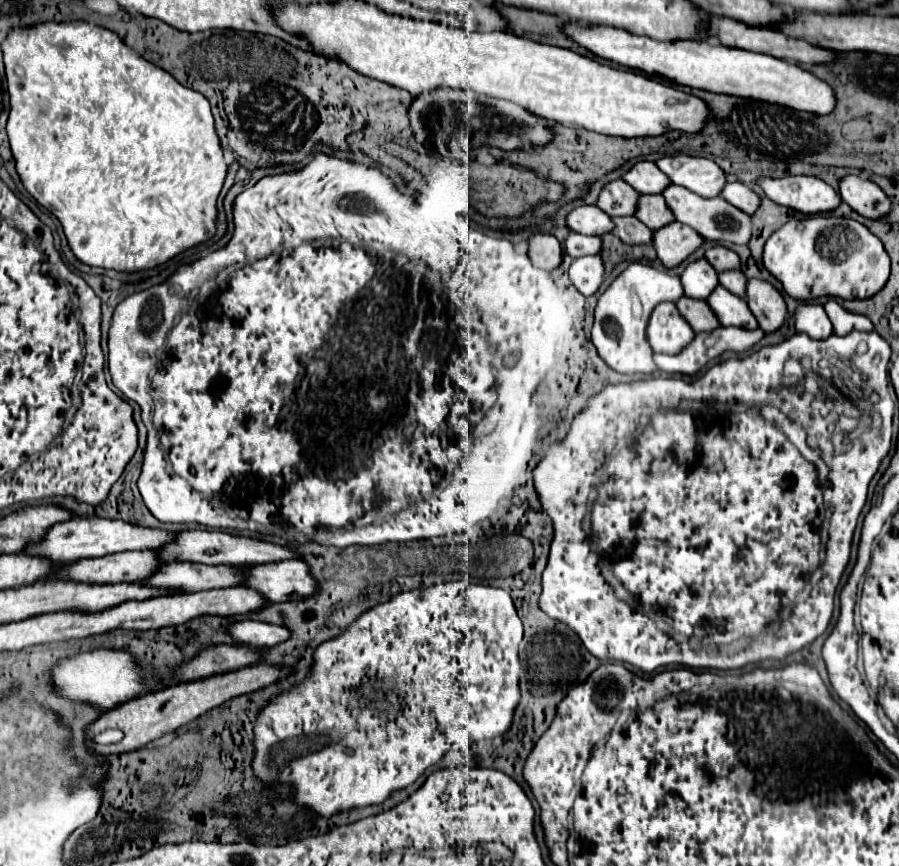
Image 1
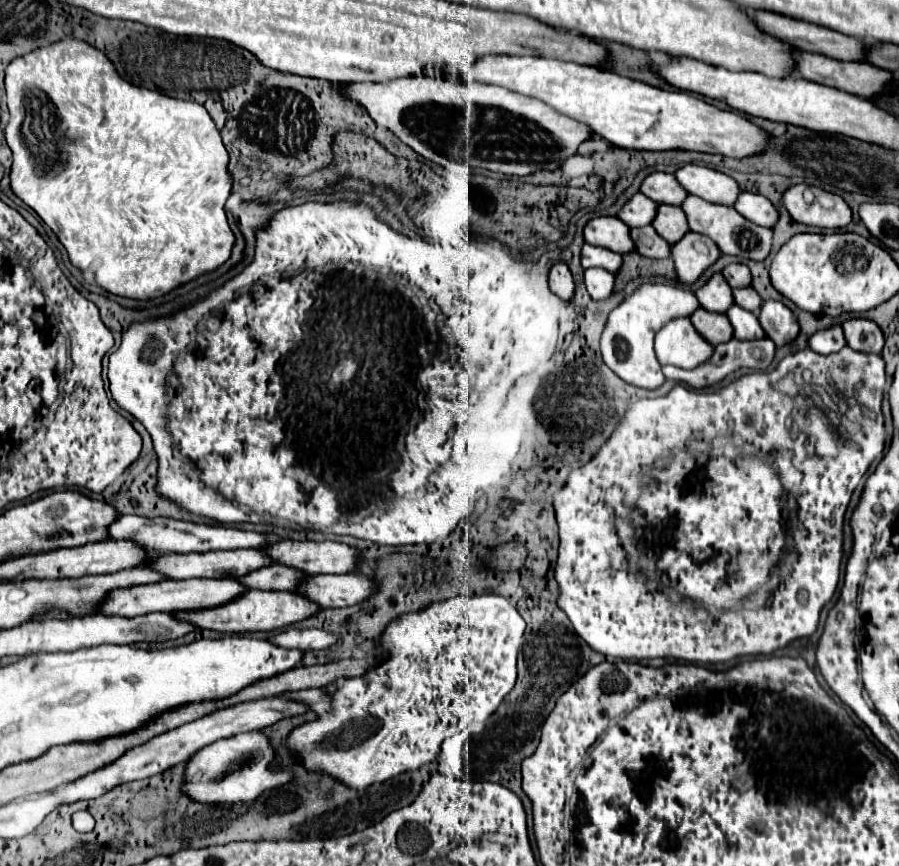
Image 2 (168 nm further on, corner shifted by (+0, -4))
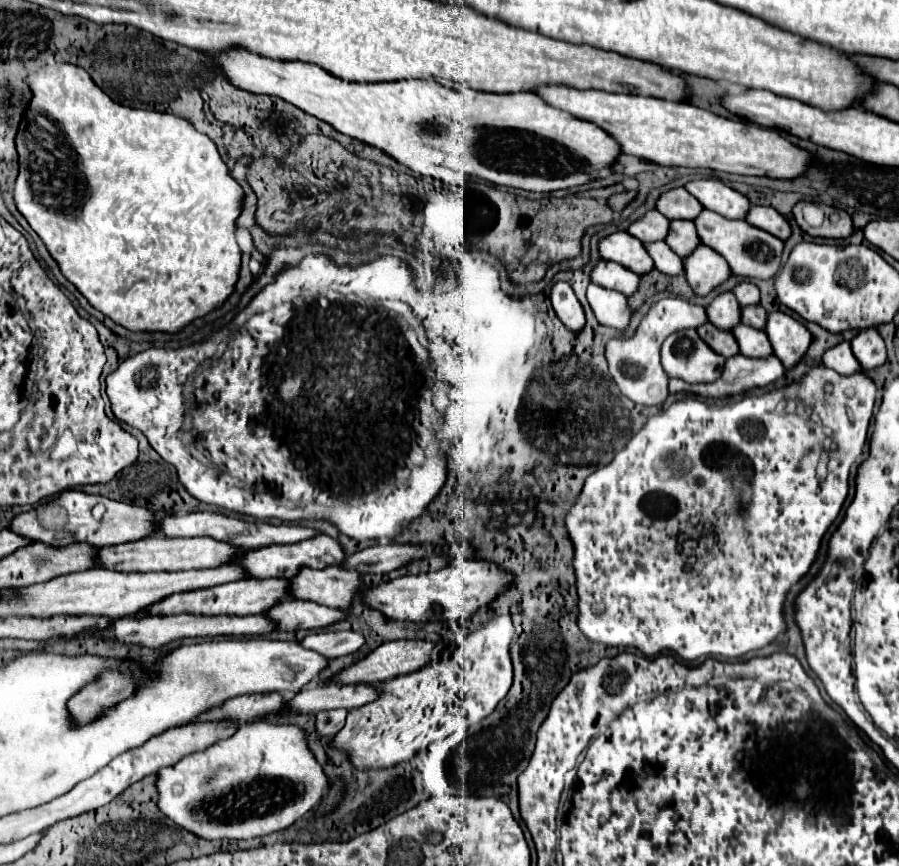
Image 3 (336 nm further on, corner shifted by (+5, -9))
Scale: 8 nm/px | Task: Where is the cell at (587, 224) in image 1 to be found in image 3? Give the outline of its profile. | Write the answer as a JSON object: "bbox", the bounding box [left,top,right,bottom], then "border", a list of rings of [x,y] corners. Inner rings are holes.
{"bbox":[598,232,654,274],"border":[[[614,232],[610,236],[600,238],[598,252],[604,260],[614,260],[636,274],[646,274],[646,270],[654,268],[654,262],[646,254],[642,242],[628,232]]]}

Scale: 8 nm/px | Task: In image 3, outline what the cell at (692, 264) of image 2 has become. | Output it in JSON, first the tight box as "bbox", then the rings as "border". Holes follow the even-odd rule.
{"bbox":[684,244,730,296],"border":[[[700,244],[684,258],[684,274],[690,288],[698,296],[706,296],[714,286],[722,284],[730,276],[730,266],[710,246]]]}

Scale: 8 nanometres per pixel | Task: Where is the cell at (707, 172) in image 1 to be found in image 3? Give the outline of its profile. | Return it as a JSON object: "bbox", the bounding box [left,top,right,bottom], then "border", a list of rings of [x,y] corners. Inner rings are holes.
{"bbox":[684,180,750,218],"border":[[[692,180],[684,186],[692,196],[698,198],[704,208],[710,208],[718,214],[724,214],[726,218],[744,218],[746,210],[750,208],[750,202],[740,192],[732,190],[720,180]]]}

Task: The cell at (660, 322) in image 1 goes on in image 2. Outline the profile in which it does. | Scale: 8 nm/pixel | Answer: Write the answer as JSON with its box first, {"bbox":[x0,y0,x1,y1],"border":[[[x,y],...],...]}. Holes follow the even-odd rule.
{"bbox":[655,319,713,369],"border":[[[689,319],[669,321],[655,337],[655,353],[663,365],[675,365],[681,369],[695,369],[711,357],[713,345],[705,341]]]}

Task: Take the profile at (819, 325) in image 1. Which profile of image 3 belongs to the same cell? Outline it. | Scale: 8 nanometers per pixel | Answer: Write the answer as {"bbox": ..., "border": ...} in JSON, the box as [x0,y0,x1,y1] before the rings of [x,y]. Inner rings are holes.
{"bbox":[822,342,860,374],"border":[[[840,342],[832,348],[828,348],[822,354],[822,364],[840,372],[840,374],[854,374],[854,370],[860,370],[858,360],[854,358],[848,342]]]}

